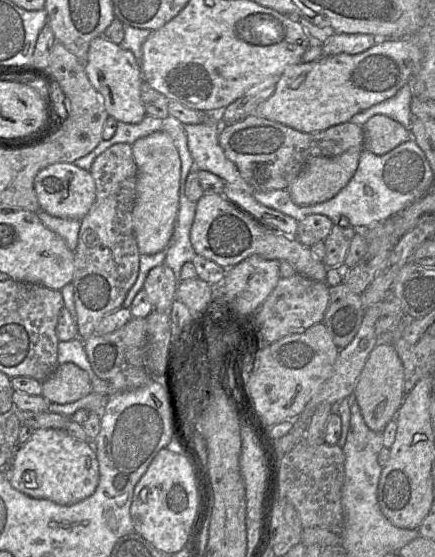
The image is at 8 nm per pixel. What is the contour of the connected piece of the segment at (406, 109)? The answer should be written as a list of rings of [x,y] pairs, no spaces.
[[[407,83],[394,96],[355,114],[349,121],[364,127],[372,116],[382,114],[391,117],[410,130],[412,97],[412,90]]]

